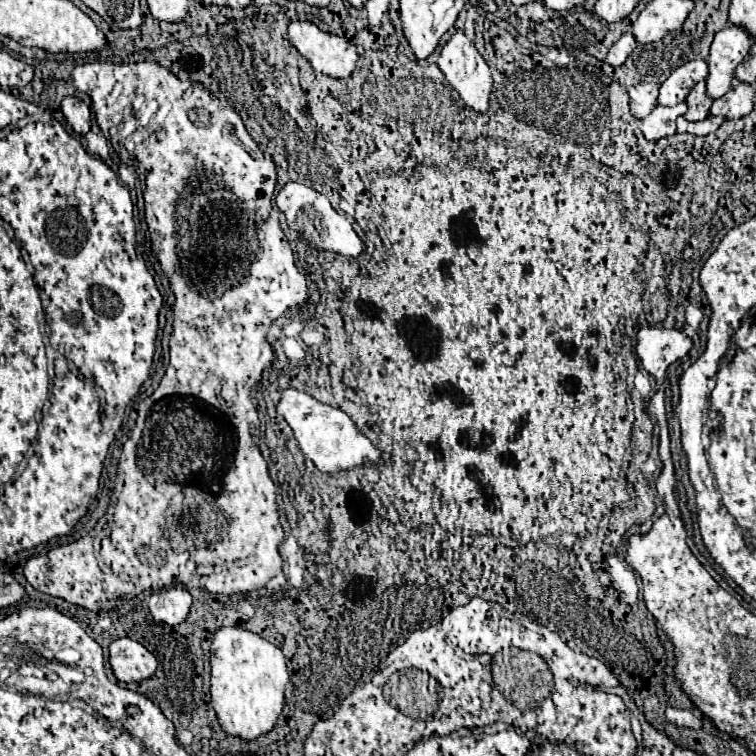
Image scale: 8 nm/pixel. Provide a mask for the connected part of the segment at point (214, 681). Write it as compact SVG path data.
M219 627L215 631L211 643L211 699L217 719L229 735L237 735L251 741L261 733L271 731L285 703L283 691L287 681L289 681L289 673L283 651L277 645L269 643L263 635L243 627Z

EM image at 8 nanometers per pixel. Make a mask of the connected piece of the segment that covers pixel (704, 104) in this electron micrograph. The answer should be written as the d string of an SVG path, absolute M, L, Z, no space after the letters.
M699 81L691 93L687 95L685 99L687 103L687 113L685 113L685 119L687 121L703 121L707 119L709 115L709 105L713 105L713 99L705 93L705 81Z

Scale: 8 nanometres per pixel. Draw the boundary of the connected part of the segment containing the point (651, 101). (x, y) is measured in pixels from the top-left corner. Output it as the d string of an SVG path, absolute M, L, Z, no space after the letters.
M639 83L639 85L629 87L631 113L637 119L647 117L657 105L657 93L659 93L659 85L657 83Z

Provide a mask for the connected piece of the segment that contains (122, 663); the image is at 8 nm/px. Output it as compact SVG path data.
M129 637L115 639L109 651L111 651L109 663L113 667L113 673L123 683L143 681L151 677L157 669L155 655L147 651L139 641L133 641Z

